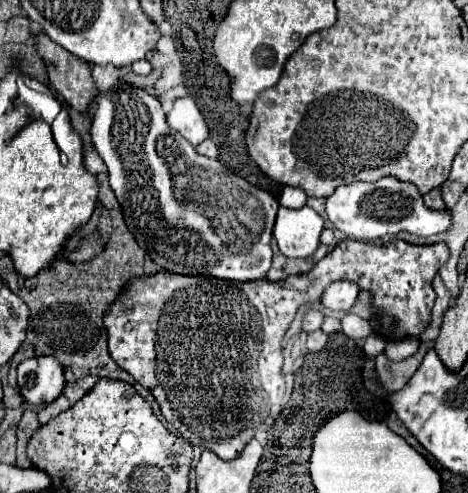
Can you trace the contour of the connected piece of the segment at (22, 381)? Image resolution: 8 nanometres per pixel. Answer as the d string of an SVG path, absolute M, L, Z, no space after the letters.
M53 356L29 358L17 368L17 386L27 404L51 404L65 388L63 368Z

